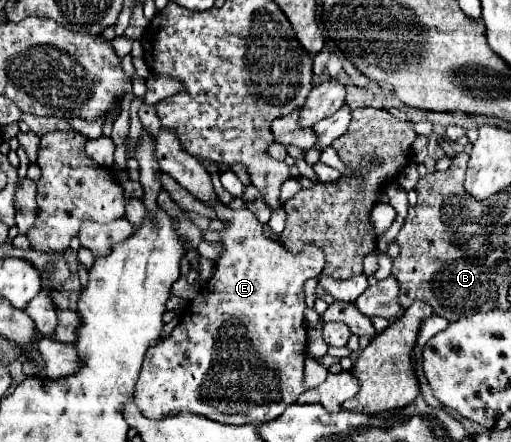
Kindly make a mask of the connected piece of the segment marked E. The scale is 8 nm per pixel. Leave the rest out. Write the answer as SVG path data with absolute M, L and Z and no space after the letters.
M160 129L158 137L156 137L156 161L160 165L160 171L162 173L168 173L176 183L180 183L188 193L192 193L198 201L202 201L204 205L212 207L216 211L216 217L220 221L226 223L224 229L220 229L220 245L222 245L222 253L218 255L218 259L214 261L216 263L216 271L214 271L214 277L206 283L204 287L204 293L198 293L192 301L190 301L190 309L186 309L180 317L180 323L174 327L172 335L164 341L158 341L156 345L152 345L148 351L146 351L146 357L144 357L144 363L142 363L142 371L140 371L140 379L136 383L136 389L134 389L134 403L144 411L146 417L152 417L152 419L160 419L160 417L166 417L178 409L190 409L192 413L198 413L198 415L204 415L212 421L218 421L218 423L228 423L228 425L258 425L258 423L266 423L266 421L272 421L276 417L280 417L280 413L284 413L284 409L292 403L296 403L296 397L306 391L304 389L304 359L306 359L306 327L304 327L304 309L306 309L306 303L304 303L304 283L306 279L310 277L318 277L322 267L324 267L324 253L314 247L314 245L306 245L302 253L298 255L292 255L288 249L284 249L280 243L272 241L270 237L264 235L264 229L262 229L262 223L256 219L256 215L250 211L250 209L230 209L226 207L224 203L220 203L220 199L216 197L214 193L214 187L210 183L210 175L208 171L204 169L204 165L200 165L200 161L196 157L192 157L190 153L186 153L182 147L180 147L180 141L176 139L176 135L172 135L172 131L168 129Z

